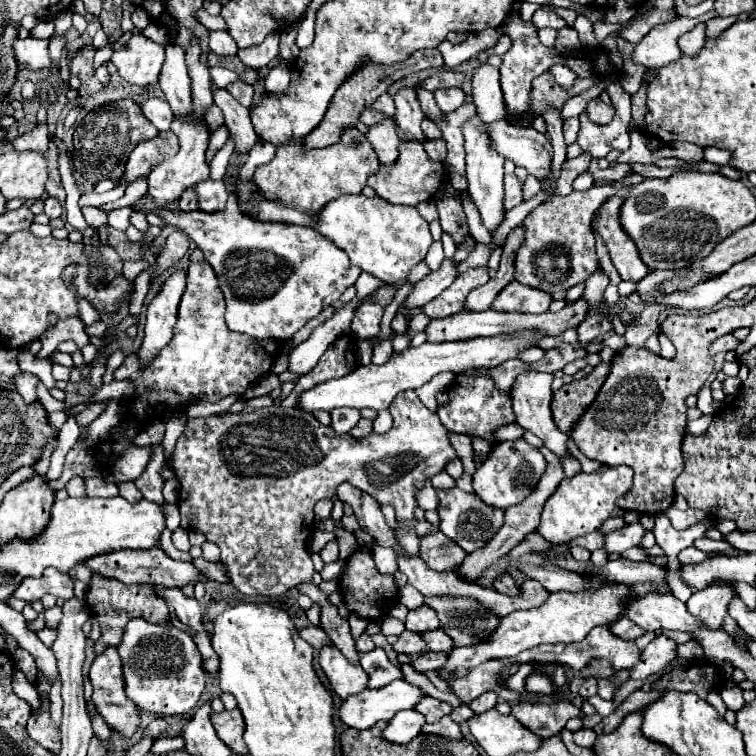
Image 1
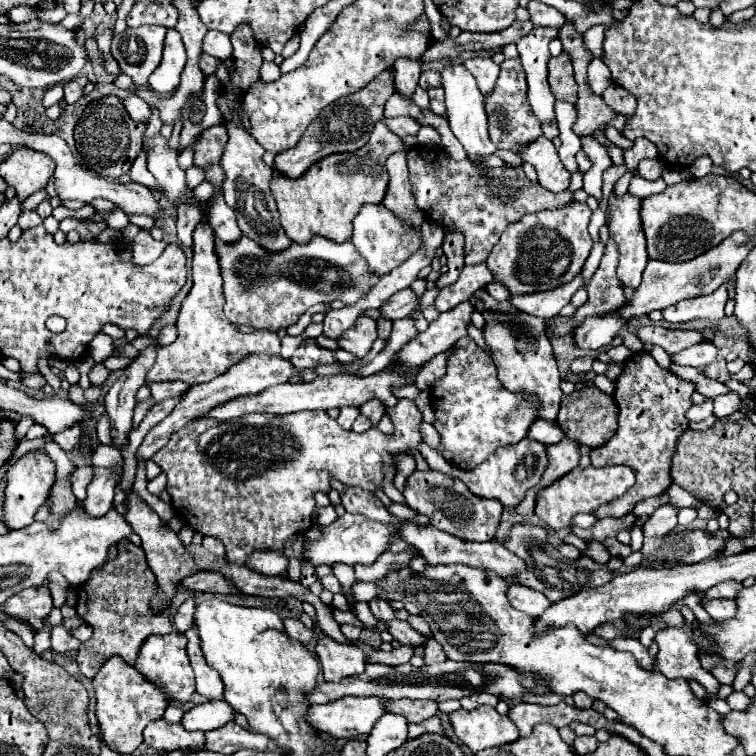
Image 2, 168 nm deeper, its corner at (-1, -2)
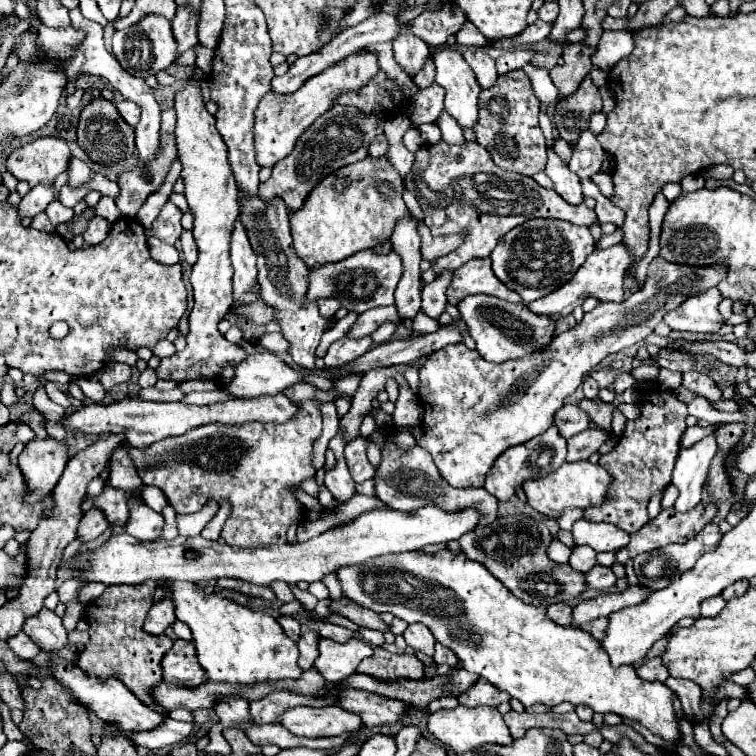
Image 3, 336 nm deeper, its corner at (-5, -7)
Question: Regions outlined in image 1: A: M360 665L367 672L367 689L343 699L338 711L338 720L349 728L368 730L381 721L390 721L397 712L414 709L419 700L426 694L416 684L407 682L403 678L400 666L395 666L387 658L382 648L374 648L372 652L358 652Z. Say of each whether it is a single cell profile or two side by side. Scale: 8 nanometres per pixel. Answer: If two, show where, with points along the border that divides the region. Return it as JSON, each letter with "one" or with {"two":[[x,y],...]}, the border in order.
{"A":{"two":[[402,679],[395,679],[383,687],[367,689]]}}

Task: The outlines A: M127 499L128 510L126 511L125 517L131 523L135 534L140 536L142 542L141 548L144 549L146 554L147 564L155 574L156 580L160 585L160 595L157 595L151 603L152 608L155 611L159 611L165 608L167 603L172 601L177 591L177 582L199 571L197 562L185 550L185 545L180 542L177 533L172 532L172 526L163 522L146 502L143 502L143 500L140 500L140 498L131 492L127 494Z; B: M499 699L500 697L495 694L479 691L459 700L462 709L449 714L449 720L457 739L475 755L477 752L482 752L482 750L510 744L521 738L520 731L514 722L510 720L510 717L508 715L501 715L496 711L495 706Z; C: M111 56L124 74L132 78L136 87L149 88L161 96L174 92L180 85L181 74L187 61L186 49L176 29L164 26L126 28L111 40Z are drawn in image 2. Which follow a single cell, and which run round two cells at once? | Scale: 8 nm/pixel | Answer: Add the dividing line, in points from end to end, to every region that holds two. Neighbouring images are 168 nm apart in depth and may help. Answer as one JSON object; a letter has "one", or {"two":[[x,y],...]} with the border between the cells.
{"A":"one","B":{"two":[[494,707],[480,705],[471,710],[462,709]]},"C":{"two":[[167,29],[159,64],[147,80],[147,85]]}}

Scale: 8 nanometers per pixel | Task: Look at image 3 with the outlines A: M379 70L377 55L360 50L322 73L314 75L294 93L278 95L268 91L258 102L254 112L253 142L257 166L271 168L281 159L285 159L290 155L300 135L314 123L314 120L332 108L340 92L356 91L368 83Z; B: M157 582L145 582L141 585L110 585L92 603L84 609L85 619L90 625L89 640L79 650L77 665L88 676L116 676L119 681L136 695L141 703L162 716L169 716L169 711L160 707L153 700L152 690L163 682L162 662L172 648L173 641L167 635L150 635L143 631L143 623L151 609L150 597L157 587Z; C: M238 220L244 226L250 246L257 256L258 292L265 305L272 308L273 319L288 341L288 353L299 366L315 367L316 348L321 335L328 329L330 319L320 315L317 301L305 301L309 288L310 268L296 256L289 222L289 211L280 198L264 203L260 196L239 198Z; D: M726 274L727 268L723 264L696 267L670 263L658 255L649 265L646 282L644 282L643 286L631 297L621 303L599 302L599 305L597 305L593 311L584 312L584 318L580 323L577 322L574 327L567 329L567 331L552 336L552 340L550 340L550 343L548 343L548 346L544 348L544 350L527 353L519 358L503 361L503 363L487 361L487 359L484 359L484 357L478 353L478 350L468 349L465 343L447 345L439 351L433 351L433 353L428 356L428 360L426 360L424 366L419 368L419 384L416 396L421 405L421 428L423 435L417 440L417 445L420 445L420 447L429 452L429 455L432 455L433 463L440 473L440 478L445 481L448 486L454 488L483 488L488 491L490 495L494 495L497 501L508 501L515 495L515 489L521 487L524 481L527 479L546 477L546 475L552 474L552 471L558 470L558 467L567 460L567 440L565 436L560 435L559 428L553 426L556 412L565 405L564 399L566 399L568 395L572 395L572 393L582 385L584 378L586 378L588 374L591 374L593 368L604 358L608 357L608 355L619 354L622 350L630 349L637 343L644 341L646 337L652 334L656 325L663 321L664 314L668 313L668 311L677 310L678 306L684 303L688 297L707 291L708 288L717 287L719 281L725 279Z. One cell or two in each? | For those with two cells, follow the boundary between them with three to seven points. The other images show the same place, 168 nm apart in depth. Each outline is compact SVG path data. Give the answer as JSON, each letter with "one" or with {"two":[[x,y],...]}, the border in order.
{"A":"one","B":"one","C":"one","D":{"two":[[552,426],[523,443],[510,446],[487,472],[483,487]]}}

